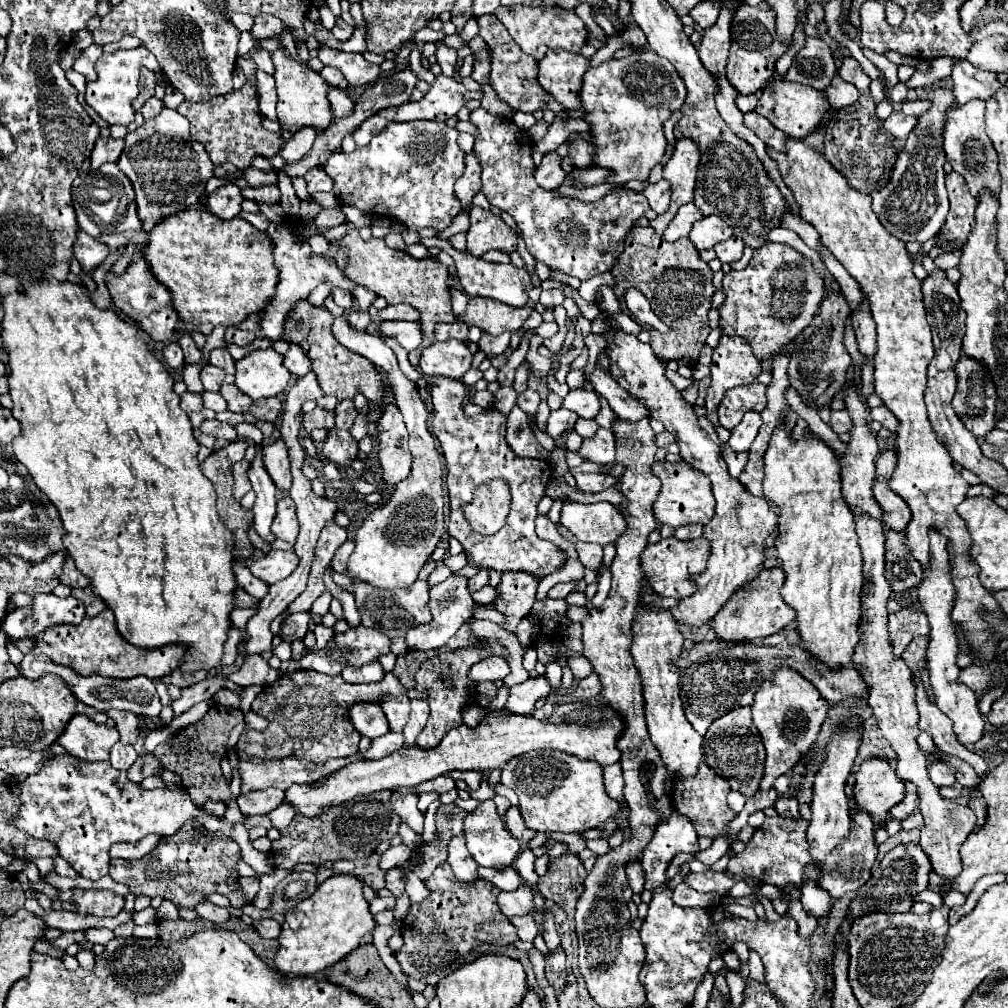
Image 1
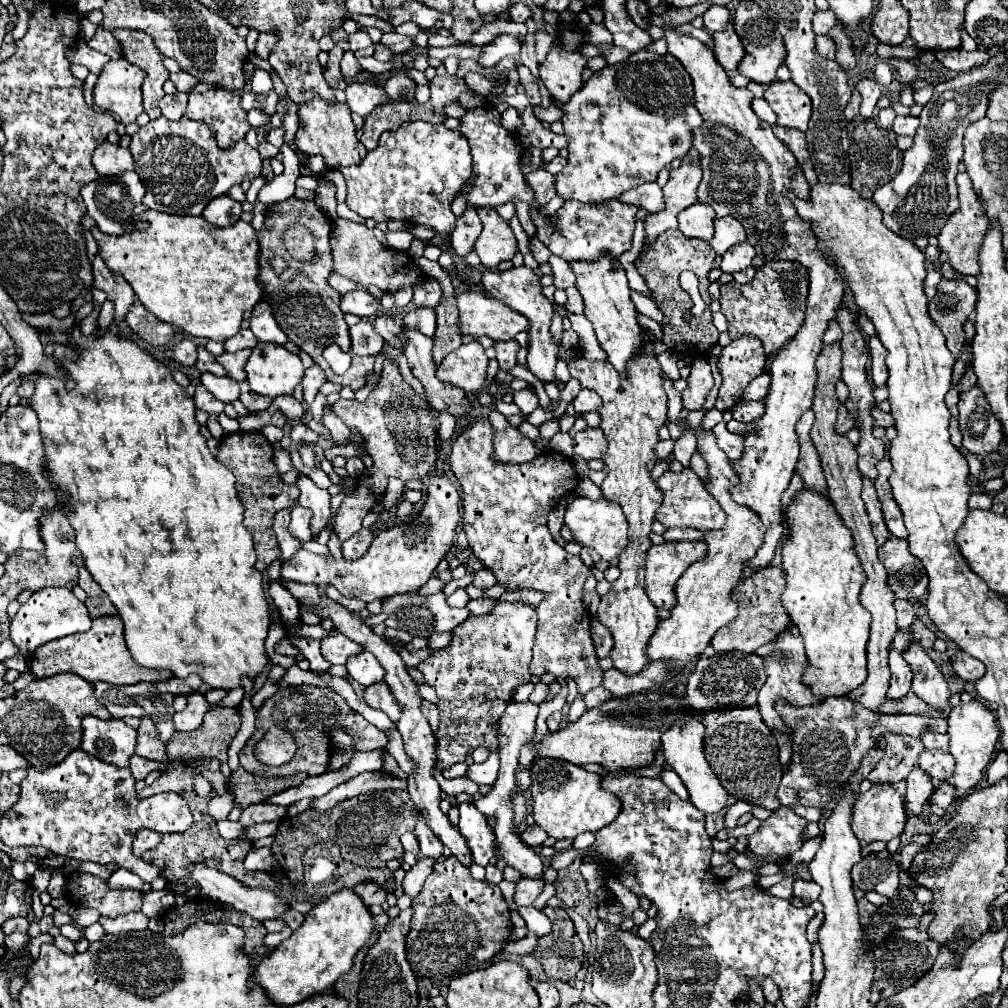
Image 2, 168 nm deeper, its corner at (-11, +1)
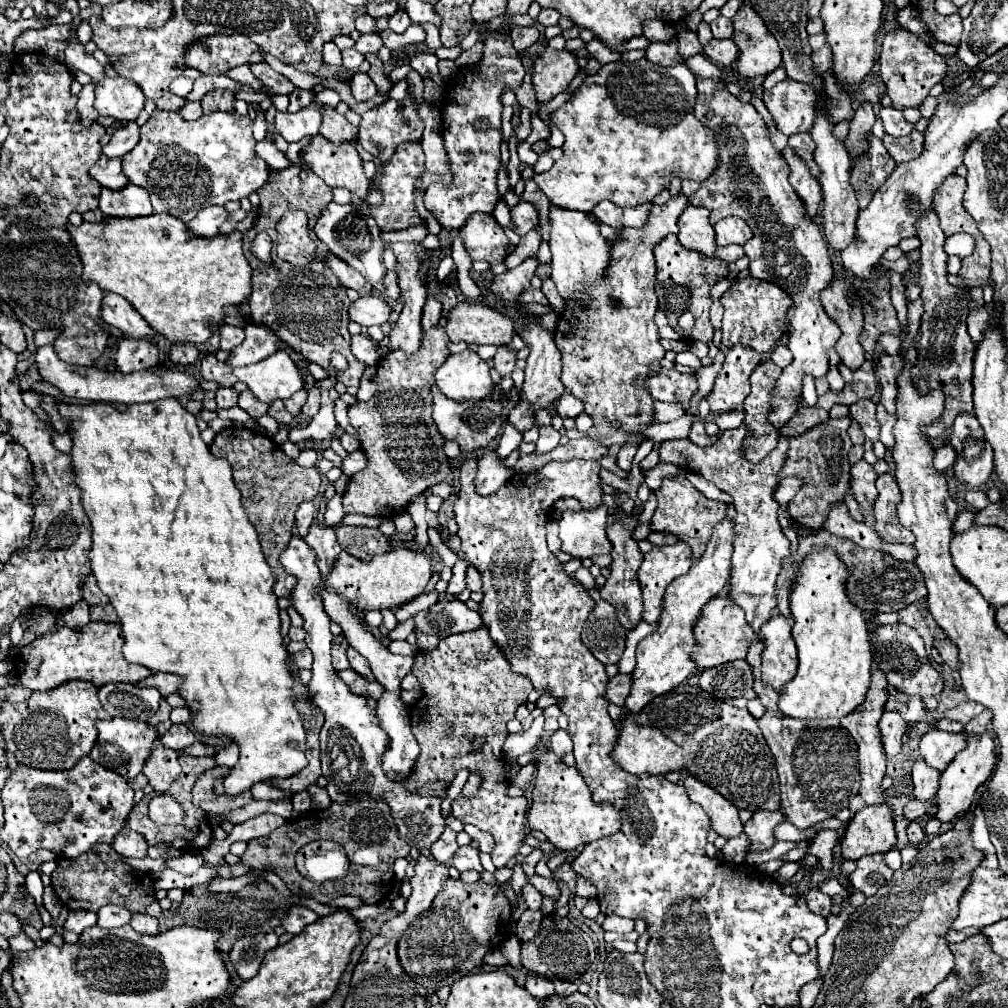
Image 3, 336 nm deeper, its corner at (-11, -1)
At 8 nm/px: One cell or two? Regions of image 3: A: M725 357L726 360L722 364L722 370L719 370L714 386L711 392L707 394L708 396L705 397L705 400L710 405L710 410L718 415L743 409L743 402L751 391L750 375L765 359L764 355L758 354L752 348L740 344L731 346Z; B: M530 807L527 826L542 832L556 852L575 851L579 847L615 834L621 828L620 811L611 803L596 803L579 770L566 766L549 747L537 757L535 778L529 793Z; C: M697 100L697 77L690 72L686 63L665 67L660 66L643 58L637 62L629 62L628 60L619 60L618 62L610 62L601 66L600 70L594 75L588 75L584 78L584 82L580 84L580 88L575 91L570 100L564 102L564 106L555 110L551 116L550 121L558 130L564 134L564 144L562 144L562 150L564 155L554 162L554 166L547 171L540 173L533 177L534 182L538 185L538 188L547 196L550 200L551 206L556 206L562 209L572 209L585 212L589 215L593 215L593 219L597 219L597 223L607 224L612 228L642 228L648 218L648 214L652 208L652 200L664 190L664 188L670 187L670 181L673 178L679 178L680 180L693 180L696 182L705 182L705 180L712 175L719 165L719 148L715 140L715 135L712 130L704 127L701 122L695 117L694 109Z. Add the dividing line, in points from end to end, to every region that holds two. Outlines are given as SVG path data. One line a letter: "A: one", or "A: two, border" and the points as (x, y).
A: one
B: one
C: two, border (650, 203), (641, 203), (633, 207), (622, 207), (608, 199), (602, 199), (587, 213)

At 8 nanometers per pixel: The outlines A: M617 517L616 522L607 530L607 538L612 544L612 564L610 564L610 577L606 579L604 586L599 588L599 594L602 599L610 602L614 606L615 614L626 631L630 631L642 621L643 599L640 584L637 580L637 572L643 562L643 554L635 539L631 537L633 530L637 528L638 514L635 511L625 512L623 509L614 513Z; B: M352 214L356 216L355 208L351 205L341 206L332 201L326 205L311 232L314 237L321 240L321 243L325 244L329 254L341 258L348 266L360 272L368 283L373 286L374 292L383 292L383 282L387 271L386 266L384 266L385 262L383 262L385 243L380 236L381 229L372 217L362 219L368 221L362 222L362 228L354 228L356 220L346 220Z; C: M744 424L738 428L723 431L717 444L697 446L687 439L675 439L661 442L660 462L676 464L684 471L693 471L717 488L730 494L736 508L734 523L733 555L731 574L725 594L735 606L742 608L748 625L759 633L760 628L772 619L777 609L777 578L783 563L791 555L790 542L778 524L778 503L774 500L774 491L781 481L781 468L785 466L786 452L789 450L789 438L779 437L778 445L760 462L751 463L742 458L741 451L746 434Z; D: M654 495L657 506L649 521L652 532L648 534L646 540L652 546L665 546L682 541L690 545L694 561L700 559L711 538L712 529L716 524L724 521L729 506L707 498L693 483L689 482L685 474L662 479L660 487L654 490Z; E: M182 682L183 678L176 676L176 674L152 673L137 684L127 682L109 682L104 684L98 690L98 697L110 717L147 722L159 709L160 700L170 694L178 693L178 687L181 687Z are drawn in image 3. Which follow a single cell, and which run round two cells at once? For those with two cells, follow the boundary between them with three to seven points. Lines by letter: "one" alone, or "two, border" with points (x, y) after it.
A: one
B: one
C: one
D: two, border (652, 531), (673, 533), (679, 540)
E: two, border (136, 684), (139, 686), (151, 686), (162, 697)

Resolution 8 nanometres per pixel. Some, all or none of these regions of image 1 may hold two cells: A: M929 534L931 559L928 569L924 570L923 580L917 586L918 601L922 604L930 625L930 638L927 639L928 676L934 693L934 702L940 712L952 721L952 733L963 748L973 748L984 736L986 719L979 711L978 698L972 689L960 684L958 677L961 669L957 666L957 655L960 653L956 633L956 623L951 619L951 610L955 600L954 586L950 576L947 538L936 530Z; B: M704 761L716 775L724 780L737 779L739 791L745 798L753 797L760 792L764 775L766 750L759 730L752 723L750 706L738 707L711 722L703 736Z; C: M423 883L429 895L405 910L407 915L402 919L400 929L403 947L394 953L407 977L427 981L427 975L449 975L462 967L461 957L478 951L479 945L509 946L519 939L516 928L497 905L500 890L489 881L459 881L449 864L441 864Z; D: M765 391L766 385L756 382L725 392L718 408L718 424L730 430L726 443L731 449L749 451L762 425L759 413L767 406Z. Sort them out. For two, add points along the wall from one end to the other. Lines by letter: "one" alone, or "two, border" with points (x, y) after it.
A: one
B: one
C: one
D: two, border (759, 412), (754, 410), (747, 411), (730, 430)

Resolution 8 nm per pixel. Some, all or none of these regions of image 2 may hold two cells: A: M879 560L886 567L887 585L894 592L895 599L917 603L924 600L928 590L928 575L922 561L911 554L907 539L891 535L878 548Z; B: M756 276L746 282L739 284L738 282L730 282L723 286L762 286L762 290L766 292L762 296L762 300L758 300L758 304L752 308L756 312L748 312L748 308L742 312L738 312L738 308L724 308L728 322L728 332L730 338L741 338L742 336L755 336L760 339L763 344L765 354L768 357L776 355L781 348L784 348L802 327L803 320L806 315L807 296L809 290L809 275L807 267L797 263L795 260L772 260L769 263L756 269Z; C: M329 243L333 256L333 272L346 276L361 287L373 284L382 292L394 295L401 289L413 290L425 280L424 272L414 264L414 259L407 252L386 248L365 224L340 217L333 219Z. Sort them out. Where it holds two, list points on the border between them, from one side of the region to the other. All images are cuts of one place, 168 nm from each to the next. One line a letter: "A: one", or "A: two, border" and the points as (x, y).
A: one
B: one
C: one

